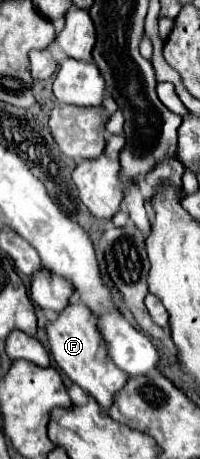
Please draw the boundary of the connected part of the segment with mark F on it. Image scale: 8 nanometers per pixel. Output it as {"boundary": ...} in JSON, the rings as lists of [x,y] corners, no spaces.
{"boundary":[[[81,302],[79,306],[69,304],[63,312],[59,312],[57,320],[47,324],[47,338],[49,350],[59,368],[87,394],[91,394],[99,402],[99,406],[109,410],[109,406],[113,404],[113,394],[125,386],[127,374],[123,374],[123,370],[119,370],[109,358],[105,342],[101,342],[101,334],[97,334],[93,312]]]}

